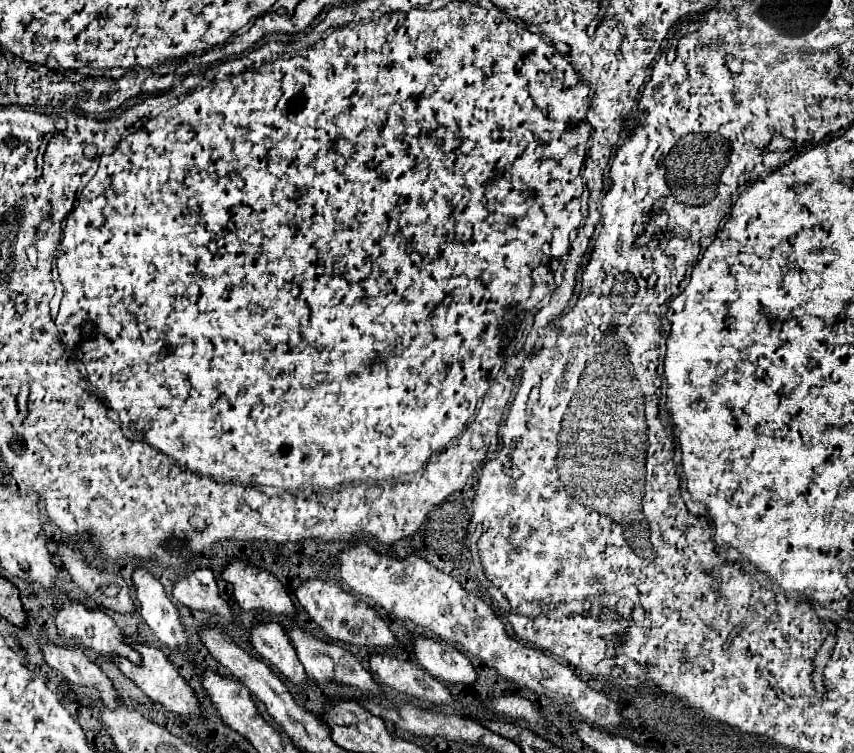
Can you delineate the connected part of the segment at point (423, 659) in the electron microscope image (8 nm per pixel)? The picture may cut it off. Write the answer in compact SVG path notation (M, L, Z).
M414 634L412 638L412 646L424 670L428 670L440 682L448 682L464 688L474 686L478 674L470 664L470 660L462 652L458 652L454 646L448 646L418 634Z

